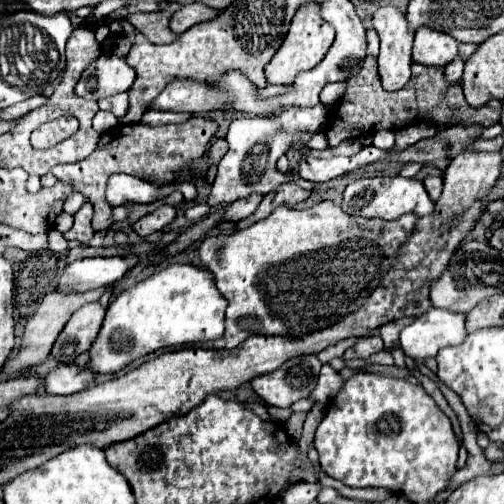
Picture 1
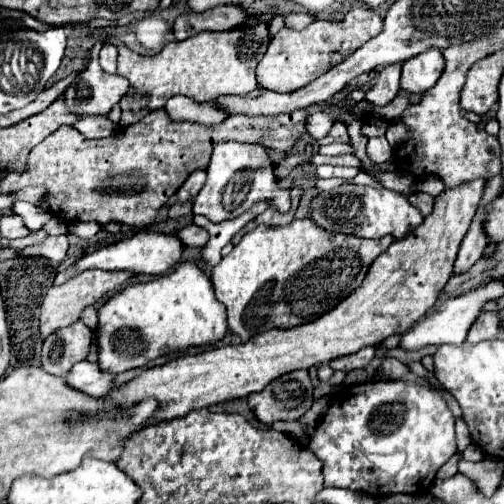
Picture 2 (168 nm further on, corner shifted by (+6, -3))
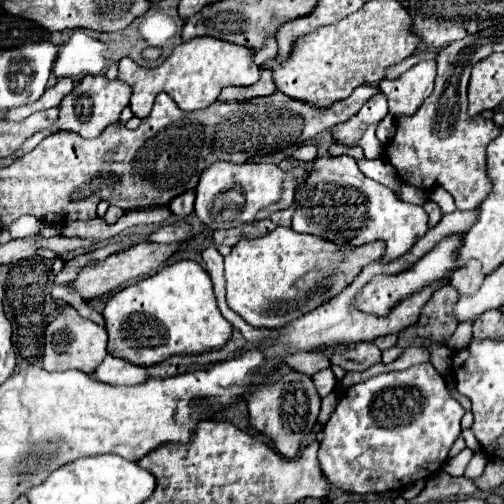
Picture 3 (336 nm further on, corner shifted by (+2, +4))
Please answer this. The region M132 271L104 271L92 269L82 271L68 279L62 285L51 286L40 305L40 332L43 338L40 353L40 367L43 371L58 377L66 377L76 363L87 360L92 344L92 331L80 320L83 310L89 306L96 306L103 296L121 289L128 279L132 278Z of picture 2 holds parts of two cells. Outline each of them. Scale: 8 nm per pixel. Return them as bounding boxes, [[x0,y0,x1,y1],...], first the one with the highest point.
[[40,269,134,340],[40,320,92,377]]

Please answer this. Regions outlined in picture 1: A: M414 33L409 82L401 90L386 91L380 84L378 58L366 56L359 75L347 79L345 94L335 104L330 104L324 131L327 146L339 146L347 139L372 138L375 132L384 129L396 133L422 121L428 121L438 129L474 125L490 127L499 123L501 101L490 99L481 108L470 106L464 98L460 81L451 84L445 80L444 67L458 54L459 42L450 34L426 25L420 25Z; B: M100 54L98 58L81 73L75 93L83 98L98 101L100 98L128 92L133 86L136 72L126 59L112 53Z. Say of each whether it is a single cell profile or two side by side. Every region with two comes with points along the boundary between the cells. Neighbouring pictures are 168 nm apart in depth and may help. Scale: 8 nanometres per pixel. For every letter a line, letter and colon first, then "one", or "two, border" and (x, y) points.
A: two, border (412, 61), (421, 62), (426, 65), (439, 65), (443, 68)
B: one

